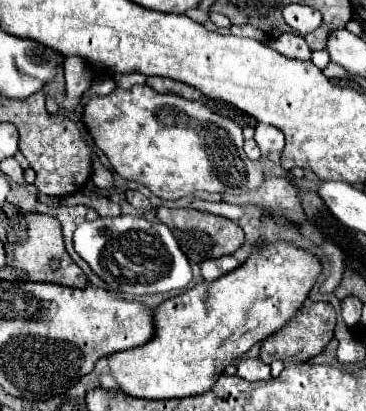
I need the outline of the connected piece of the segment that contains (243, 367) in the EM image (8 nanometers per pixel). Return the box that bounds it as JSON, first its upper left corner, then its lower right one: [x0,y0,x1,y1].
[237,358,271,382]

